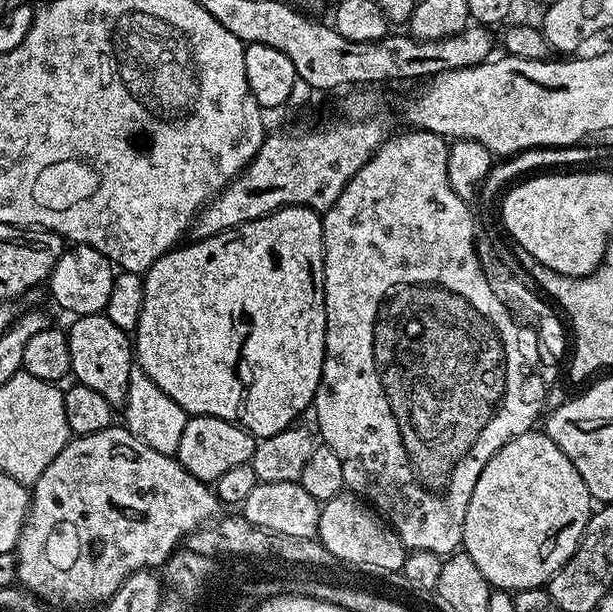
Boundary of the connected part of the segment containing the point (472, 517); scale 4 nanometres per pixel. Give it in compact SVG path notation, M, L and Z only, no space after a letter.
M533 428L522 436L510 440L482 468L478 484L470 496L464 521L463 553L478 564L478 572L486 576L488 585L497 590L515 592L544 586L570 560L578 540L586 528L594 509L592 493L586 488L586 480L578 476L578 468L570 464L570 456L550 440L550 436Z

